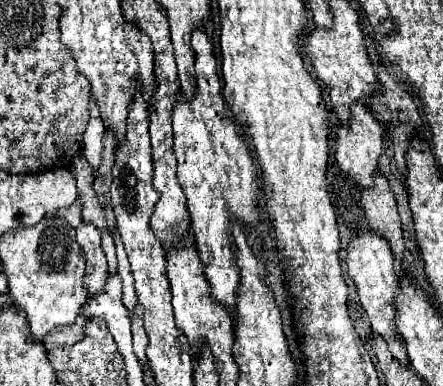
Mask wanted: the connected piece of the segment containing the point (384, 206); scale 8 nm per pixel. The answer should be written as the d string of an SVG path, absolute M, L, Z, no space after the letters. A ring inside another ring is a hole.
M377 170L373 186L361 188L361 204L365 216L369 220L371 230L379 232L383 238L389 240L393 256L397 260L403 258L403 234L401 234L401 220L397 214L395 196L387 184L387 178Z

